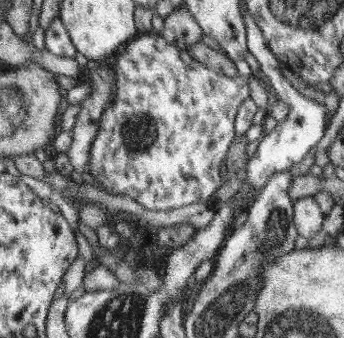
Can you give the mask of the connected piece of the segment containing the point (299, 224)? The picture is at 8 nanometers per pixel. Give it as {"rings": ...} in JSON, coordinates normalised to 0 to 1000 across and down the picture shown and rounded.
{"rings":[[[910,580],[875,583],[852,604],[852,663],[869,698],[910,707],[933,683],[948,633],[933,624]]]}

